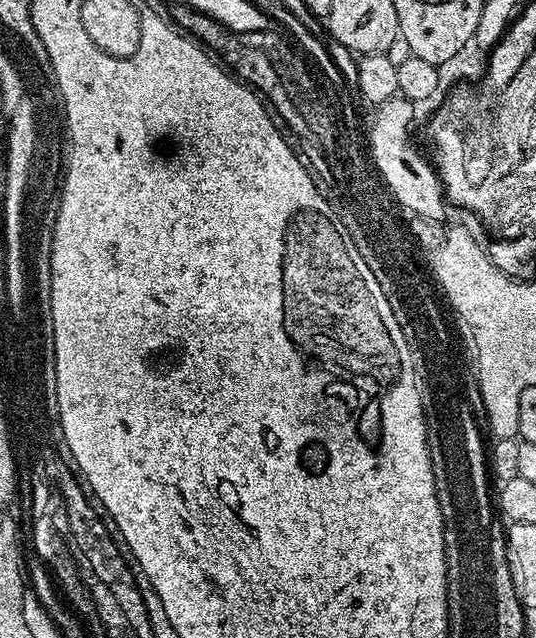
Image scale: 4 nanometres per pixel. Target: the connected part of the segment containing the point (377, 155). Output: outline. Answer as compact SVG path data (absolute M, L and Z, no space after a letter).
M395 97L377 106L373 112L374 123L369 135L368 132L366 135L368 155L375 172L378 175L380 173L393 197L409 214L443 222L446 219L447 206L437 170L427 158L425 160L418 154L408 139L414 109L415 104L403 97Z

